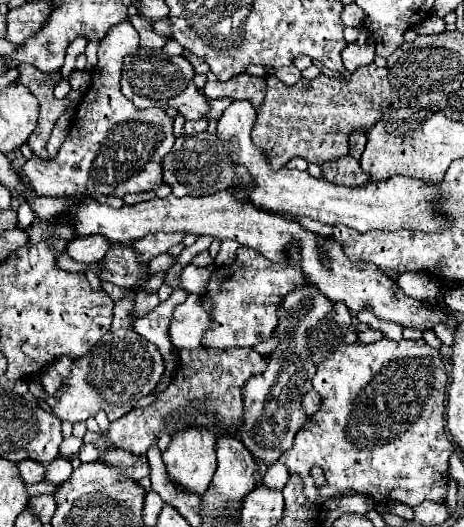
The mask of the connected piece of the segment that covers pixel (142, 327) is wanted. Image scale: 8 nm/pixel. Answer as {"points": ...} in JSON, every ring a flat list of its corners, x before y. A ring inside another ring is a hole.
{"points":[[174,289,172,297,168,301,164,301,162,305,158,305,154,311,146,313,142,319,136,321,134,329,146,337,148,341,152,341,160,353,164,355,164,363,166,363,166,371,164,371,164,377,170,379,176,365,178,365,178,353,174,349,174,345,170,345,170,339,166,337,166,325,170,325,170,313,172,313,172,307,176,303,182,303,186,299,186,291,182,289]]}

